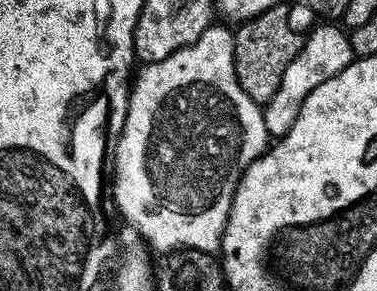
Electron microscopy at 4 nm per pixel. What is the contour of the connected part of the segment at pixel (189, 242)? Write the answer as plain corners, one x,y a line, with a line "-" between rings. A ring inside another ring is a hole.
213,25
208,27
190,45
170,53
162,61
143,64
135,72
134,82
128,93
128,108
126,109
126,121
122,125
122,133
116,142
114,152
114,167
116,163
116,180
111,180
110,195
116,198
116,207
124,214
124,219
130,226
136,227
135,234
148,244
153,252
156,251
206,251
216,253
220,250
220,239
224,235
224,226
228,224
228,214
236,187
240,183
240,177
244,169
264,154
270,146
270,136
266,129
266,121
261,104
250,101
246,93
242,93
242,85
238,85
238,77
234,73
234,41
233,32
224,27

